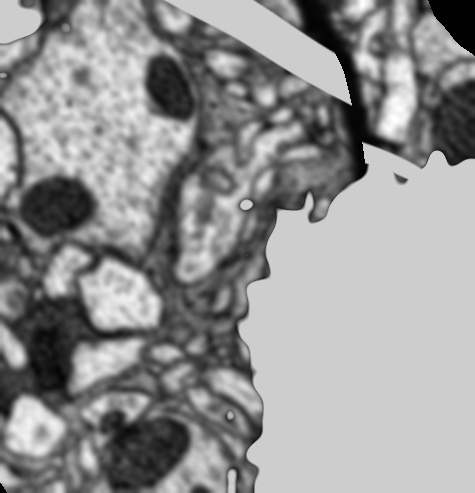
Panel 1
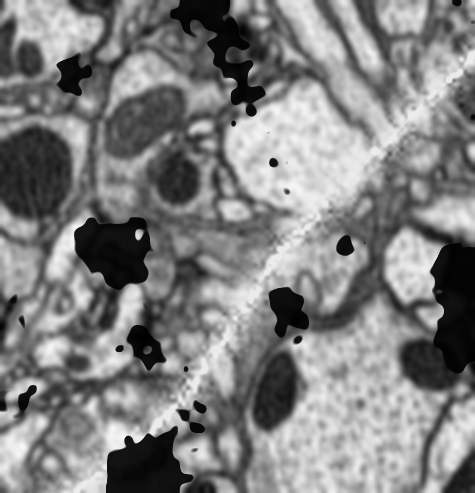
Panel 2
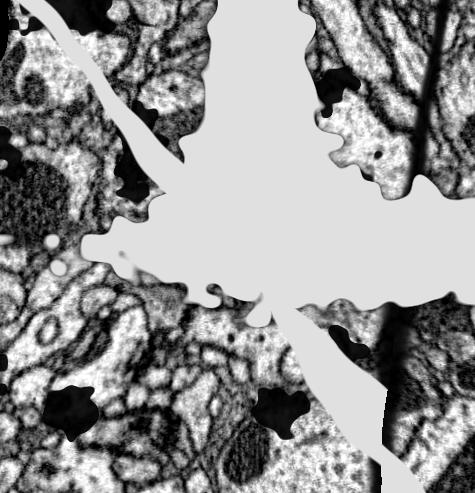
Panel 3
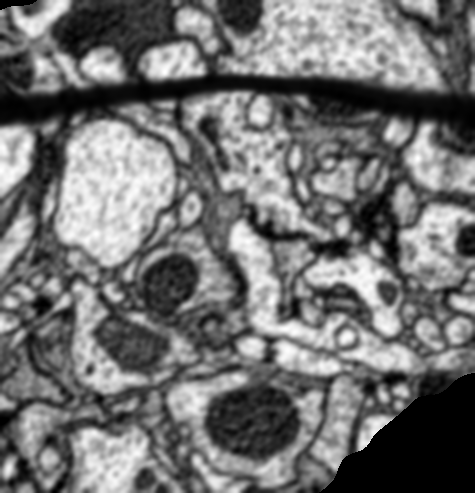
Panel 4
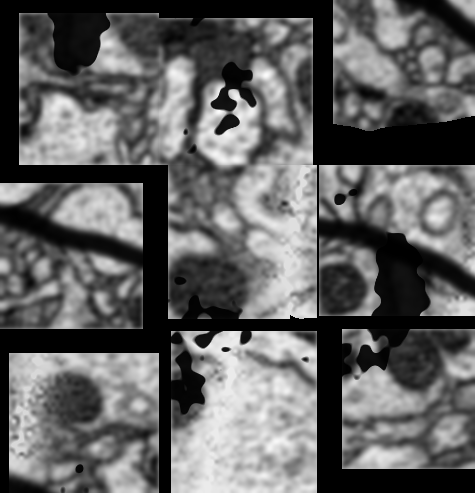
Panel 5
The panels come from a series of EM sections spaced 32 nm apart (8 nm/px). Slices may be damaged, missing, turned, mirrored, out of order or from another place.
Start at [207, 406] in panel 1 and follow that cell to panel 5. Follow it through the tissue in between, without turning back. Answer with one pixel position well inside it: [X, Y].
[459, 428]

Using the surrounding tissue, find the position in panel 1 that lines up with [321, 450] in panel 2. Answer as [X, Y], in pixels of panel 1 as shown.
[101, 75]

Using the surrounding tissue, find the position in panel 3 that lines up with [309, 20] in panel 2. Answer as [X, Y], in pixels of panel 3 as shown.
[352, 32]

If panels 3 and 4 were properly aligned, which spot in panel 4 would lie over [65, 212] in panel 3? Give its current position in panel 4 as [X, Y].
[240, 386]

